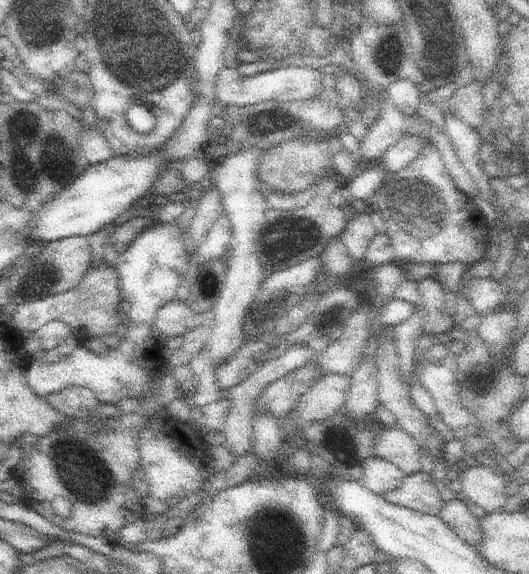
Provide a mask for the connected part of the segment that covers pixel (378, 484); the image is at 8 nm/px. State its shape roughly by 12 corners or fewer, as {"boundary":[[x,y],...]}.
{"boundary":[[368,457],[360,483],[376,495],[396,491],[406,475],[394,463]]}

